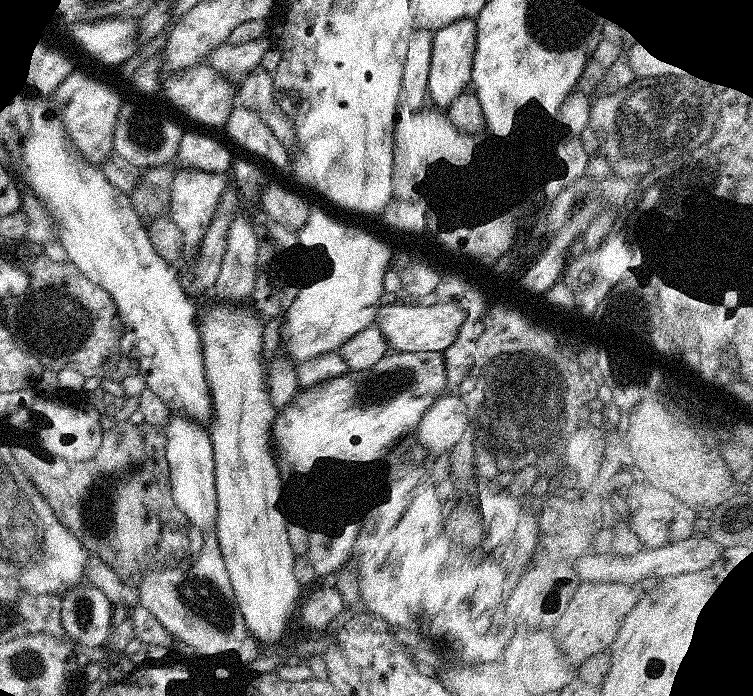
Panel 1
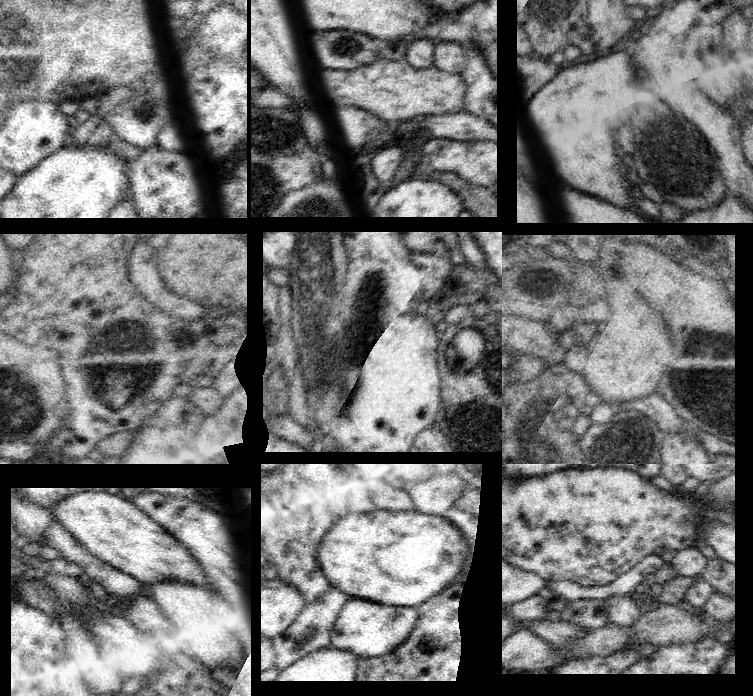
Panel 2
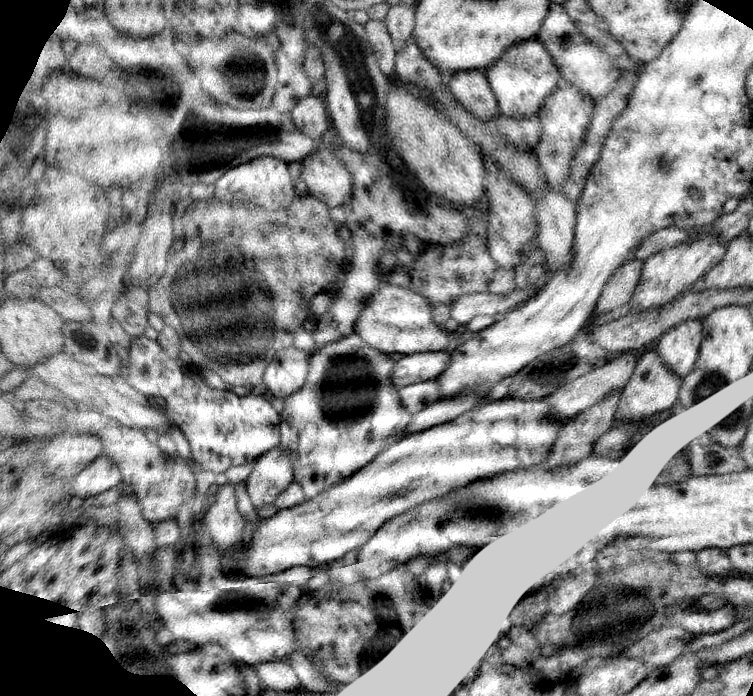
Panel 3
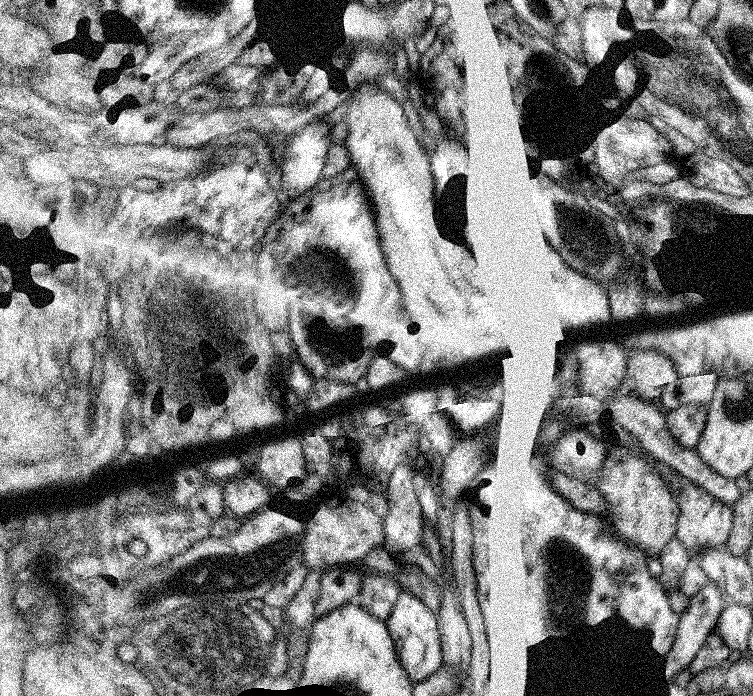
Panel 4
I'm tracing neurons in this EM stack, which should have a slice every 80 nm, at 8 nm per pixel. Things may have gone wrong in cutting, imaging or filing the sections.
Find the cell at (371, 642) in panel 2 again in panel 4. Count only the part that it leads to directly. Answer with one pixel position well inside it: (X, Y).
(416, 629)

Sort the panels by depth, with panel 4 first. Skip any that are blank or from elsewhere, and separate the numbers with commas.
4, 3, 1, 2

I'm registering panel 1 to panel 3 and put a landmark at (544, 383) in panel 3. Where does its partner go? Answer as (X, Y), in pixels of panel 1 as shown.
(271, 273)

